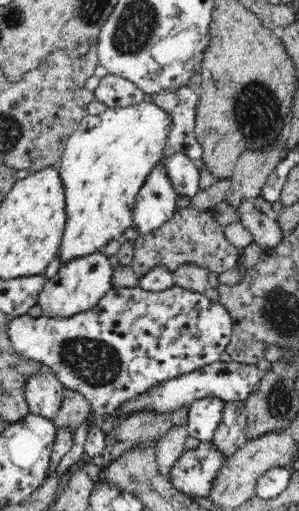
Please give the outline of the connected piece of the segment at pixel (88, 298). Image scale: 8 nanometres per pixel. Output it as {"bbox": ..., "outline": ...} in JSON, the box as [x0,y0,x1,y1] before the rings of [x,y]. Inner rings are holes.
{"bbox":[39,253,113,318],"outline":[[[91,253],[62,263],[56,275],[43,285],[39,295],[42,315],[51,318],[71,317],[92,308],[113,287],[113,268],[108,257],[102,253]]]}

